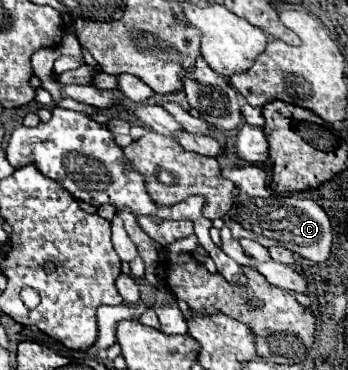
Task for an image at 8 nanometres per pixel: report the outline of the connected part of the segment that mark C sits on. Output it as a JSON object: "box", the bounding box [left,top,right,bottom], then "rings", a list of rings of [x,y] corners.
{"box":[222,166,332,262],"rings":[[[242,166],[234,170],[222,170],[222,176],[232,180],[240,188],[238,202],[224,216],[224,224],[232,230],[236,240],[256,240],[264,248],[284,246],[312,262],[326,262],[332,254],[332,224],[328,214],[314,200],[300,196],[278,196],[270,188],[270,176],[264,168]]]}

